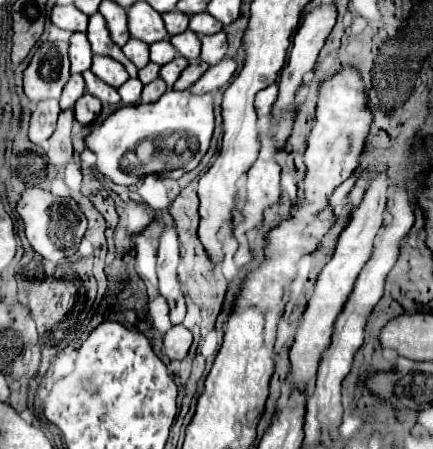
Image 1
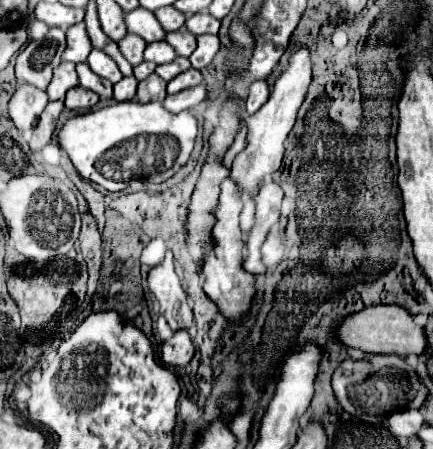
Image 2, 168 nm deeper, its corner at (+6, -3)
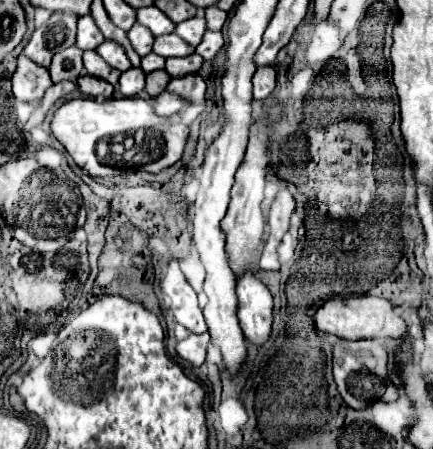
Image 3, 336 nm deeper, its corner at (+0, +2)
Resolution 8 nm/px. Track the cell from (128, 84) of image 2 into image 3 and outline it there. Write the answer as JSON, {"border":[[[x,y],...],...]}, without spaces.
{"border":[[[128,69],[120,75],[118,81],[118,89],[124,97],[134,97],[140,95],[144,91],[144,77],[146,73],[142,69]]]}

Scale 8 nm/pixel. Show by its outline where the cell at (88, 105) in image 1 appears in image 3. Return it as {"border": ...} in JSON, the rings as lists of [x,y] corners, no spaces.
{"border":[[[90,75],[78,77],[76,85],[78,85],[78,89],[80,89],[86,97],[92,97],[92,99],[96,99],[98,95],[112,97],[112,93],[114,93],[114,87],[112,87],[112,85],[108,85],[108,83],[106,83],[106,81],[102,81],[102,79],[90,77]]]}

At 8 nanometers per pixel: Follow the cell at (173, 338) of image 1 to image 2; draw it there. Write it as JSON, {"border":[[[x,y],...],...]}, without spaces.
{"border":[[[178,330],[170,340],[166,340],[162,344],[162,360],[174,368],[188,366],[190,360],[194,358],[194,354],[196,354],[196,348],[186,330]]]}

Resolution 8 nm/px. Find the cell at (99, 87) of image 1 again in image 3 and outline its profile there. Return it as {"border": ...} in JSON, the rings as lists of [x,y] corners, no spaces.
{"border":[[[84,51],[84,69],[88,75],[94,75],[98,79],[104,79],[108,81],[110,85],[118,85],[118,77],[120,77],[120,71],[110,67],[96,51]]]}

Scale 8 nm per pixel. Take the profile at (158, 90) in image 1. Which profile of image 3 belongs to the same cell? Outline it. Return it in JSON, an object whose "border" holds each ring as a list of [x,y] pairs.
{"border":[[[164,69],[162,71],[152,71],[150,75],[146,75],[146,89],[144,91],[154,99],[166,89],[168,81],[170,81],[170,75]]]}

